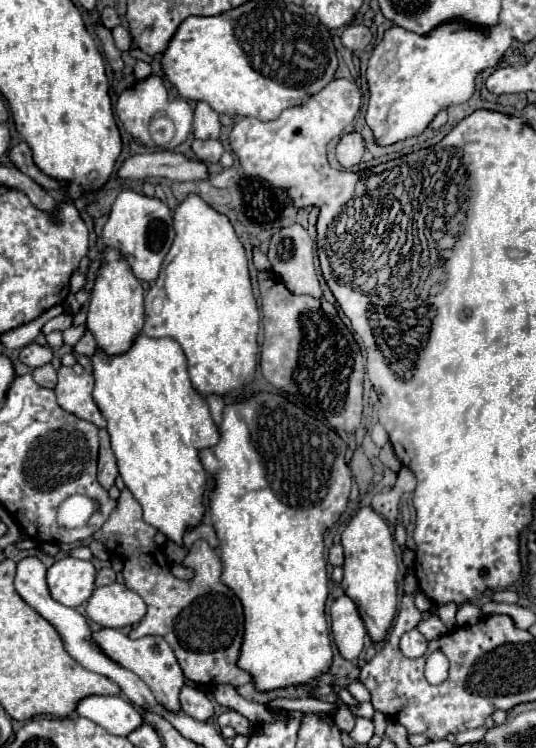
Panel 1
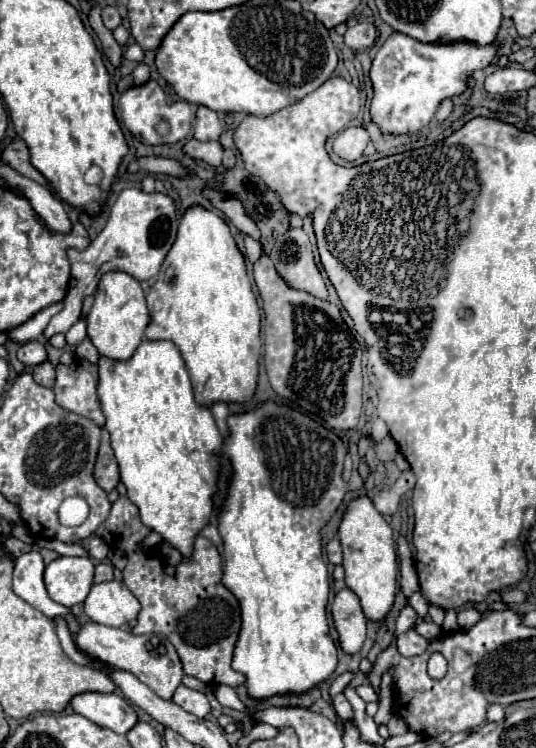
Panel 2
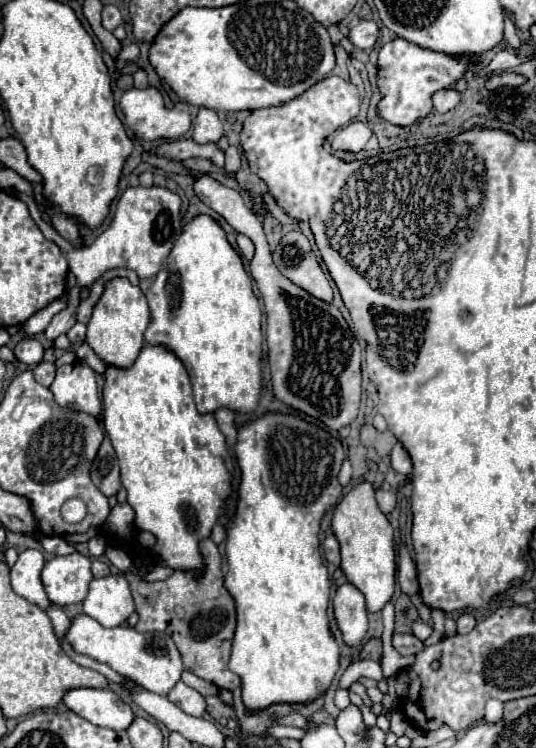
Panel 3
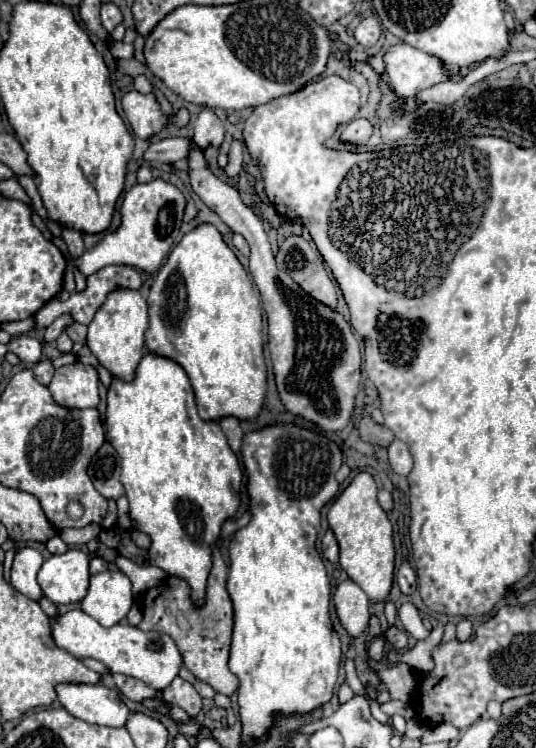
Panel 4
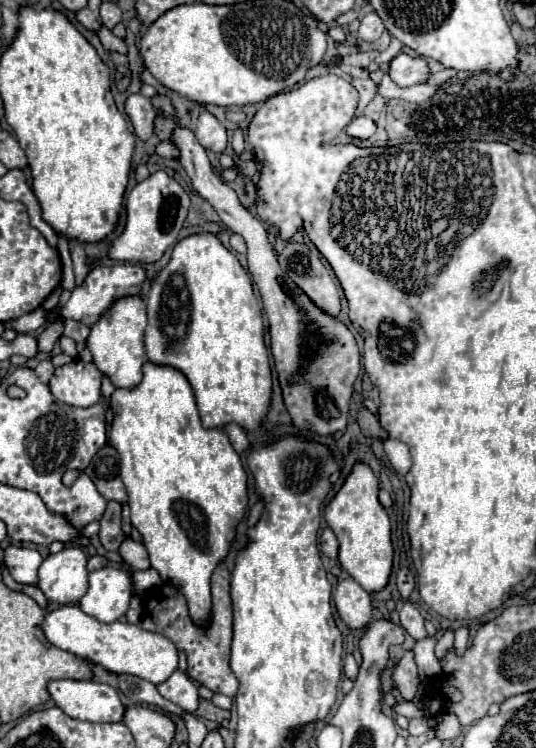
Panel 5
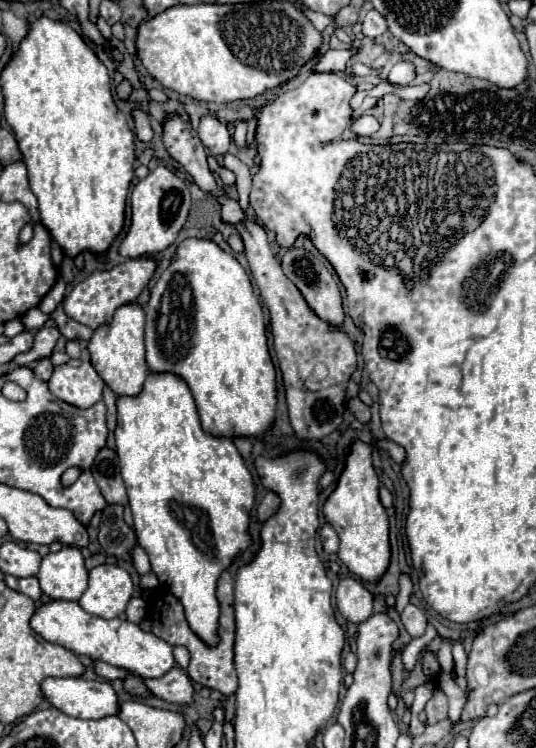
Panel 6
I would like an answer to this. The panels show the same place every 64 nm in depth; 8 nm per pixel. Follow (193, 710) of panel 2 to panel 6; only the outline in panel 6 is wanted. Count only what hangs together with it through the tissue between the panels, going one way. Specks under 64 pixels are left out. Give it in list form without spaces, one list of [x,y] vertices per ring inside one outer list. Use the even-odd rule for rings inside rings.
[[[174,666],[168,674],[160,678],[144,678],[144,684],[150,694],[166,700],[166,702],[176,702],[176,704],[190,704],[192,702],[192,684],[188,674]]]

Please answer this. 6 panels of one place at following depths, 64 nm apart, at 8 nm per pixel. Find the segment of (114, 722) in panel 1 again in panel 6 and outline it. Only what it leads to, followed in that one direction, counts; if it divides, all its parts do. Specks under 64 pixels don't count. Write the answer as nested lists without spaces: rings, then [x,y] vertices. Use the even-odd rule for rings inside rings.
[[[46,678],[42,682],[44,698],[58,710],[62,710],[68,716],[74,718],[104,718],[118,712],[118,698],[114,688],[108,682],[96,682],[96,680],[84,680],[84,678]]]

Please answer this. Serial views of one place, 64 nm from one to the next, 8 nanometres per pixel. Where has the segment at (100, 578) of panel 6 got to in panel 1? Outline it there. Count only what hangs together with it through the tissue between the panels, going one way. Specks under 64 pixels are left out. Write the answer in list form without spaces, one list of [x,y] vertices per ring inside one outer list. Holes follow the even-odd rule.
[[[124,584],[100,586],[86,604],[86,614],[104,628],[124,628],[142,620],[146,612],[144,600]]]

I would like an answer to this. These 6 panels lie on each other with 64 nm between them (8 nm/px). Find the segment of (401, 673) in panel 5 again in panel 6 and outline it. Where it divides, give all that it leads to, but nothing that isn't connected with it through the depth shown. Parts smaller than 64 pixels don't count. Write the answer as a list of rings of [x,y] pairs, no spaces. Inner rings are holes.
[[[428,624],[426,634],[424,634],[424,636],[420,636],[420,638],[414,638],[414,640],[406,646],[406,650],[404,650],[404,654],[402,654],[402,660],[404,660],[406,668],[410,668],[410,670],[414,668],[414,664],[416,664],[416,658],[418,658],[420,650],[422,650],[426,644],[430,644],[434,638],[436,638],[436,628],[434,628],[432,624]]]

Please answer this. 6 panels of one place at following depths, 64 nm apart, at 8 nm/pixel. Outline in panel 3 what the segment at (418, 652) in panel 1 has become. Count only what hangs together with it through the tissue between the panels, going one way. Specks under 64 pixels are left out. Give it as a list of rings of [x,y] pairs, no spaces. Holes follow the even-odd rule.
[[[392,634],[392,644],[400,654],[416,654],[424,650],[424,644],[412,634]]]

